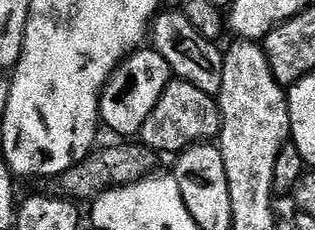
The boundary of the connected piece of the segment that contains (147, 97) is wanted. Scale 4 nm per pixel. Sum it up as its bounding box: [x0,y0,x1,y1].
[100,47,174,138]

